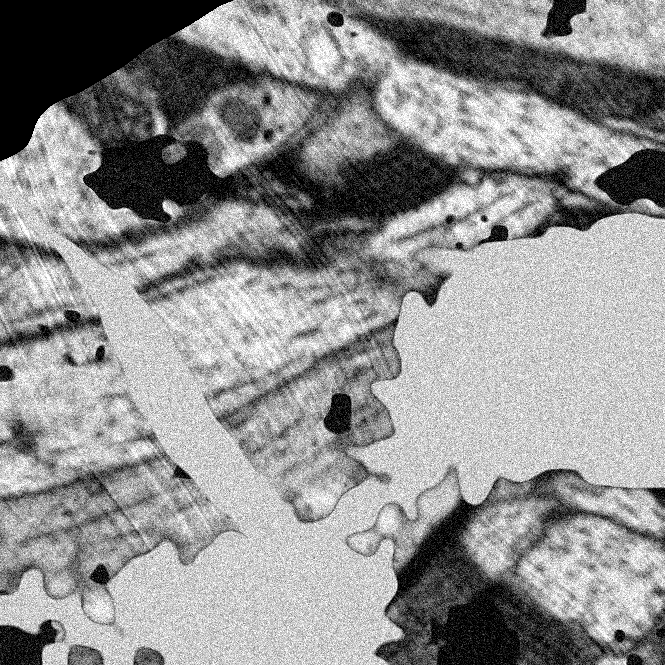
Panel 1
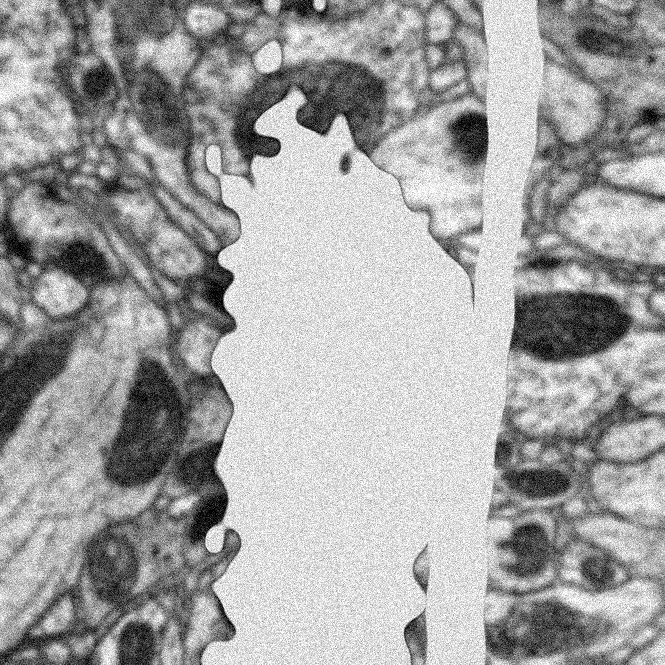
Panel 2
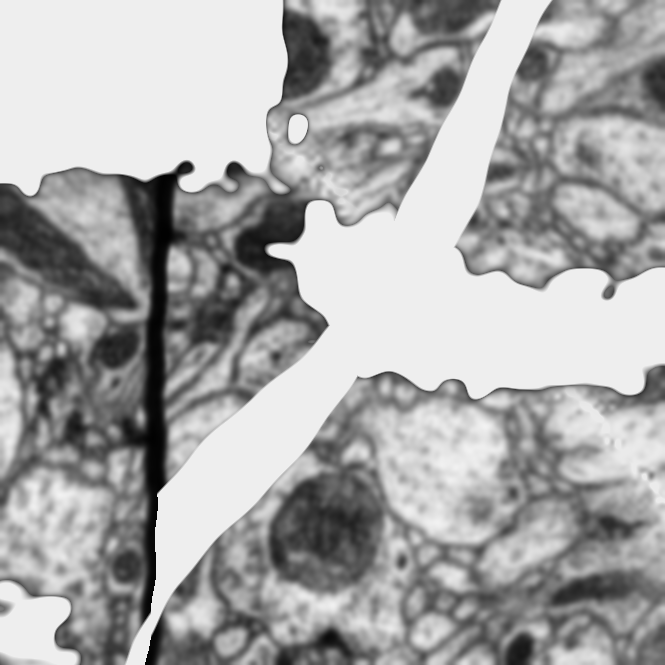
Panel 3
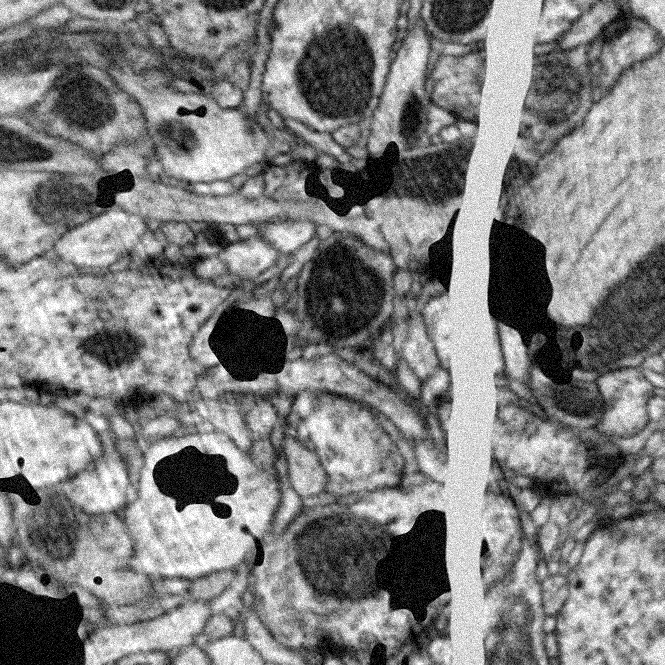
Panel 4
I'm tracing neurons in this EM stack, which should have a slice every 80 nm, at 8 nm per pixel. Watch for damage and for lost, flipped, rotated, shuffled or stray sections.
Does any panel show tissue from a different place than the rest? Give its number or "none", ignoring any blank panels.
1

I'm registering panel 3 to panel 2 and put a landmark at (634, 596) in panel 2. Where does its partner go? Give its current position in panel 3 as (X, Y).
(555, 33)

